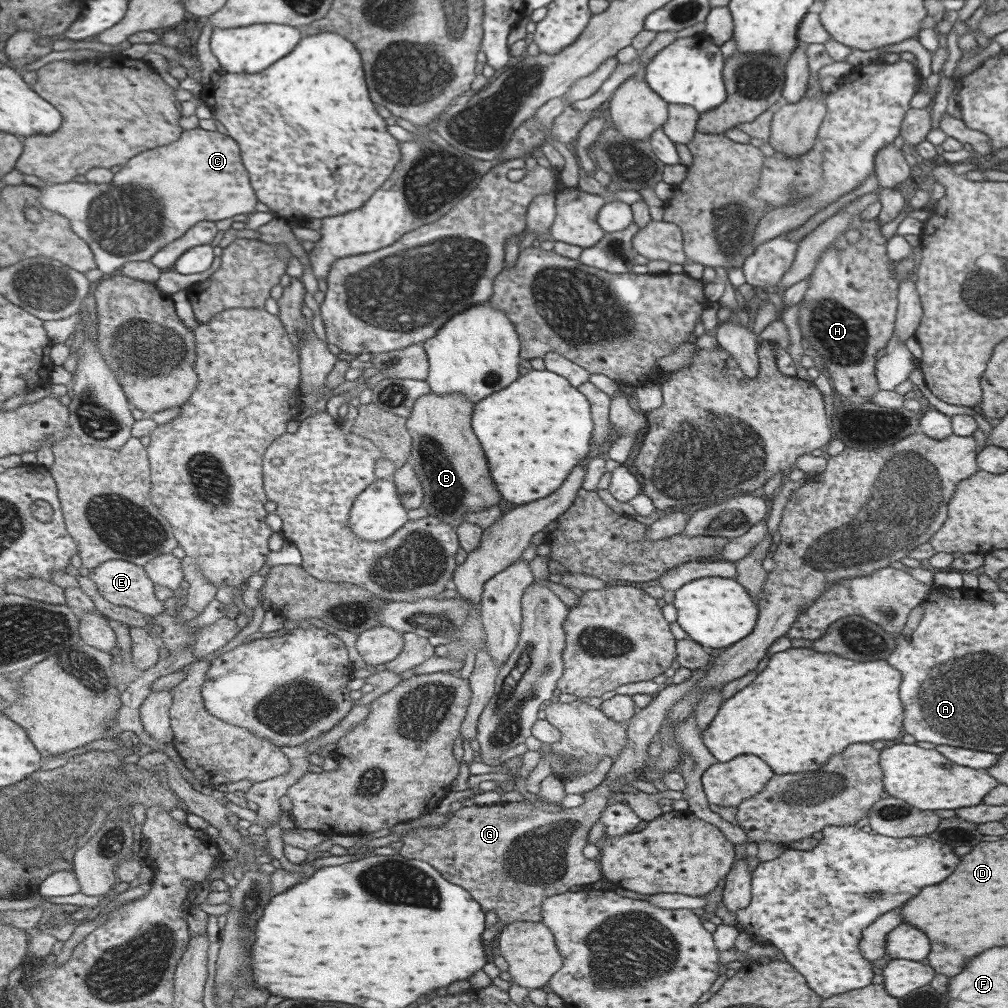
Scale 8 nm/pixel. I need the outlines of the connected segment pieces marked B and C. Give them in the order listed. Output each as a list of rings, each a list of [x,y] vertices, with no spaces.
[[[433,390],[424,397],[418,398],[413,414],[408,419],[408,430],[414,438],[411,447],[415,470],[420,476],[425,496],[422,508],[431,516],[436,516],[442,521],[457,527],[465,522],[467,513],[474,513],[499,502],[499,492],[495,492],[493,486],[489,486],[489,472],[485,466],[483,452],[479,448],[479,442],[473,432],[473,410],[475,404],[463,393],[437,394]]]
[[[200,127],[184,130],[182,132],[182,137],[178,141],[173,142],[173,144],[157,147],[153,150],[146,150],[145,152],[138,154],[137,157],[133,157],[120,171],[117,171],[114,174],[114,179],[111,183],[97,184],[89,180],[87,180],[87,183],[71,181],[56,185],[48,184],[40,189],[42,190],[40,201],[49,210],[65,215],[72,222],[73,230],[80,237],[83,237],[83,240],[89,244],[89,248],[95,253],[97,269],[104,274],[105,277],[110,277],[119,273],[122,267],[128,262],[150,261],[162,248],[169,246],[172,242],[178,241],[190,228],[198,225],[199,222],[217,222],[217,220],[233,218],[233,216],[237,216],[237,214],[249,216],[251,213],[256,212],[257,204],[259,204],[260,201],[259,198],[257,198],[257,194],[255,194],[255,190],[253,190],[253,186],[251,186],[250,172],[245,170],[245,166],[243,166],[243,158],[241,158],[239,143],[235,142],[229,135],[226,136],[218,131],[203,130]]]

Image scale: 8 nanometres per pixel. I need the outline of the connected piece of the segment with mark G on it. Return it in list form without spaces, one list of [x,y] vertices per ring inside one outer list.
[[[712,649],[708,663],[704,667],[691,671],[691,676],[686,681],[666,686],[654,694],[651,702],[640,708],[639,712],[626,722],[626,750],[623,750],[623,753],[619,754],[619,758],[613,761],[603,781],[593,790],[582,795],[583,803],[577,807],[563,807],[563,810],[559,810],[559,812],[551,812],[551,810],[543,810],[543,806],[535,806],[529,800],[516,803],[499,802],[492,807],[479,805],[461,807],[449,818],[449,822],[441,827],[433,826],[433,828],[408,830],[401,838],[403,842],[400,850],[402,855],[405,858],[431,863],[437,870],[441,871],[446,879],[459,884],[471,894],[475,894],[475,898],[479,898],[479,902],[483,902],[483,906],[487,906],[487,910],[493,910],[499,918],[499,926],[519,921],[539,922],[541,920],[541,904],[547,897],[565,893],[571,890],[572,886],[590,887],[593,882],[599,882],[599,878],[604,877],[602,866],[599,866],[599,861],[595,857],[591,844],[591,827],[599,822],[603,810],[611,803],[609,797],[615,791],[616,786],[622,782],[625,773],[629,773],[631,770],[640,770],[647,763],[649,758],[647,748],[655,740],[666,714],[670,711],[670,706],[688,694],[688,690],[694,688],[696,682],[705,676],[714,658],[716,660],[718,654],[723,651],[724,649]]]

